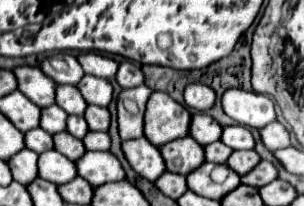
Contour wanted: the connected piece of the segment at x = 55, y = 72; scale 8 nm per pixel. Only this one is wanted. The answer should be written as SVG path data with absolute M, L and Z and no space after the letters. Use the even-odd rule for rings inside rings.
M68 53L46 57L40 63L40 69L50 79L54 79L58 85L78 85L78 81L84 77L84 71L82 71L78 59L74 55L68 55Z

